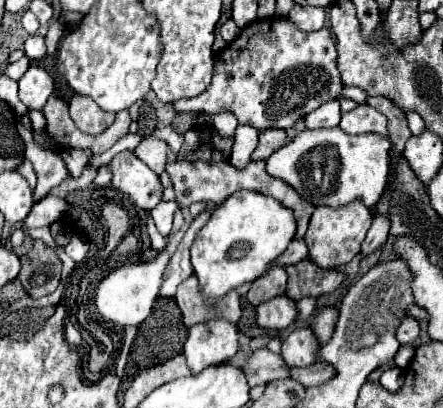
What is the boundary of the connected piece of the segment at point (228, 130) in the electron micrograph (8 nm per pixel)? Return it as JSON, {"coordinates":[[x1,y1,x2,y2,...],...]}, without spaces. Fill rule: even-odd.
{"coordinates":[[216,114,216,116,212,116,212,120,214,120,216,132,222,138,232,138,234,136,234,130,238,126,238,120,232,114]]}

